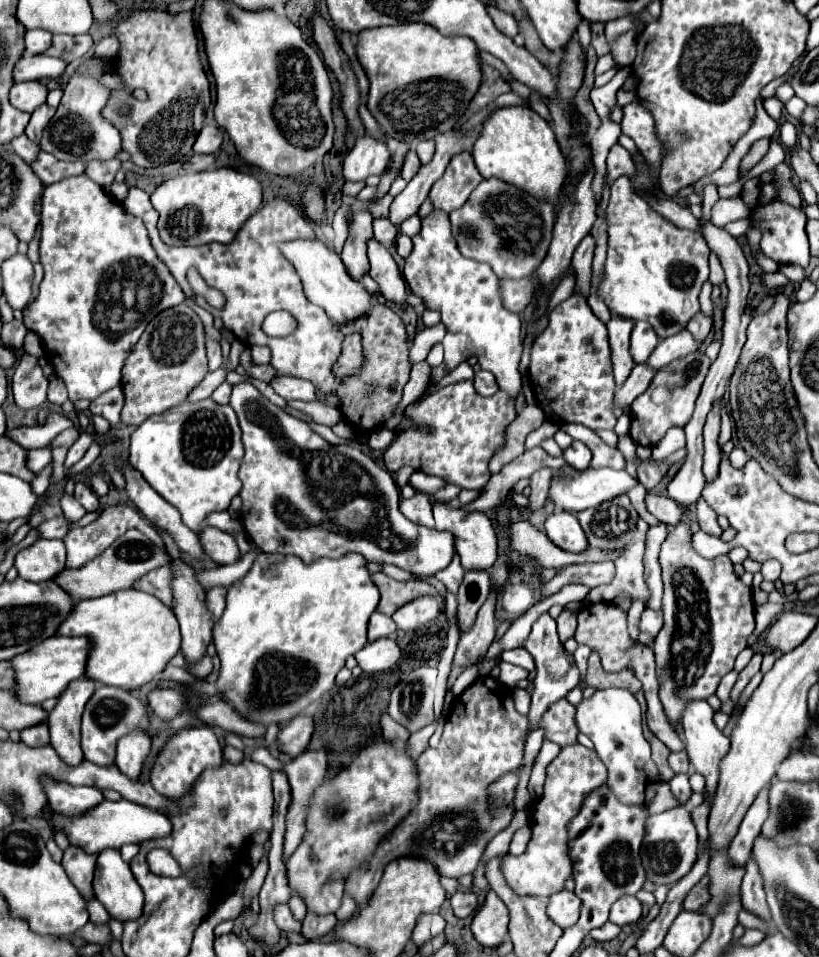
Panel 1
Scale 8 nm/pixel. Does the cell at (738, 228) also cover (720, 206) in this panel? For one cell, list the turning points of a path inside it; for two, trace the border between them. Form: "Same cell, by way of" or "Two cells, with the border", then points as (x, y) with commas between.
Two cells, with the border (723, 227), (725, 227), (725, 225), (730, 222), (738, 221), (745, 218), (750, 219)

